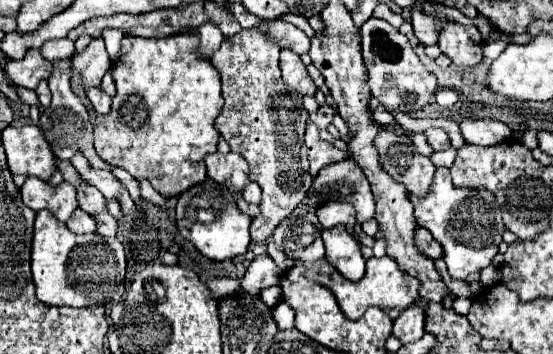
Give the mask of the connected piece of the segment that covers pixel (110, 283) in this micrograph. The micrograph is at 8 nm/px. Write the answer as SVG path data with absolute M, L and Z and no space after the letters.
M48 211L36 213L34 223L34 241L32 241L32 281L36 285L36 297L46 305L68 305L68 307L96 307L96 305L114 305L124 295L124 273L126 273L126 253L124 245L116 237L76 235L66 223L56 221Z

